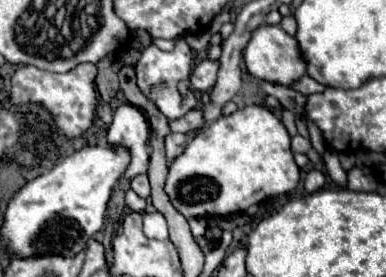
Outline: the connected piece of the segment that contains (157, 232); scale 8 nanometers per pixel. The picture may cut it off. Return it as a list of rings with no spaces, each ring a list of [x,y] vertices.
[[[144,212],[142,216],[144,216],[144,234],[148,238],[158,238],[158,240],[168,238],[166,218],[160,212]]]

